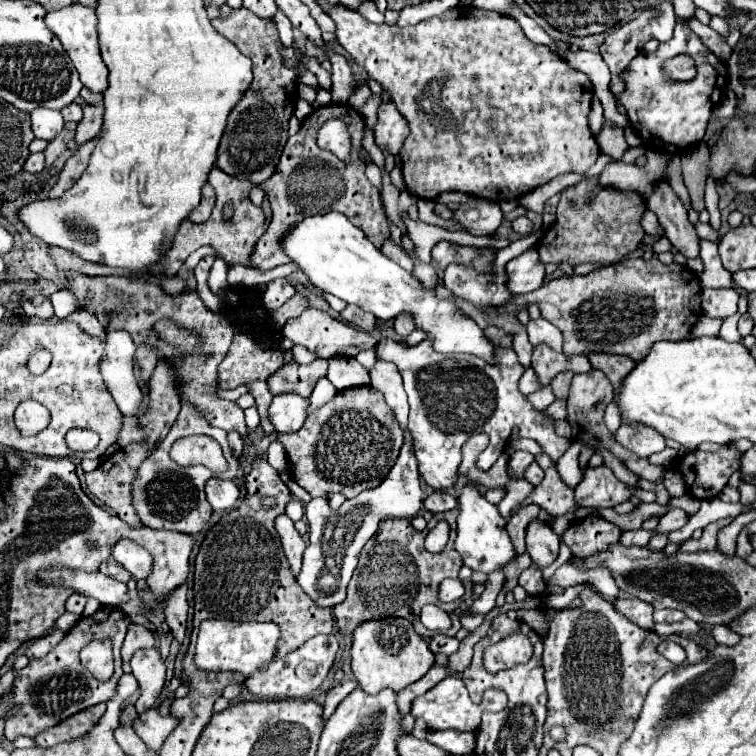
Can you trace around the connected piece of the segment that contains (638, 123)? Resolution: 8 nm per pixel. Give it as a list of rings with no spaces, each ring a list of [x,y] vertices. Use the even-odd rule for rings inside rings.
[[[678,22],[668,42],[662,42],[656,52],[638,54],[620,74],[626,88],[616,96],[616,102],[628,110],[628,120],[648,150],[680,154],[704,138],[710,114],[726,92],[726,74],[726,64],[712,54],[694,32],[688,32],[684,22]],[[678,54],[688,54],[694,58],[698,70],[696,78],[688,82],[674,82],[664,76],[664,62]]]

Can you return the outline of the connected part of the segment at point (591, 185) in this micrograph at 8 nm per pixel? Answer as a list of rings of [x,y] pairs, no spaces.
[[[584,178],[582,182],[562,190],[562,198],[556,212],[556,222],[544,232],[544,240],[536,250],[544,264],[568,262],[570,266],[592,262],[600,266],[616,264],[630,252],[634,252],[644,238],[640,216],[646,210],[644,196],[636,192],[620,192],[598,184],[598,178]]]

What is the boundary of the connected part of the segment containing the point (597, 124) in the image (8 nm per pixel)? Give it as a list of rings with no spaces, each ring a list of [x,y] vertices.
[[[594,96],[594,100],[592,100],[592,112],[590,112],[590,130],[592,130],[592,134],[594,134],[594,136],[598,136],[598,134],[600,134],[602,124],[604,124],[602,104],[600,104],[600,100]]]

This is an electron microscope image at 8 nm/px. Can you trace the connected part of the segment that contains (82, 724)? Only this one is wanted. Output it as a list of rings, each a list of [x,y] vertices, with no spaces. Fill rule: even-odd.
[[[94,704],[92,708],[86,708],[84,712],[76,712],[76,716],[70,716],[68,720],[62,720],[60,724],[40,732],[40,736],[34,738],[36,746],[56,746],[62,742],[70,742],[86,732],[102,718],[106,712],[106,704]]]

